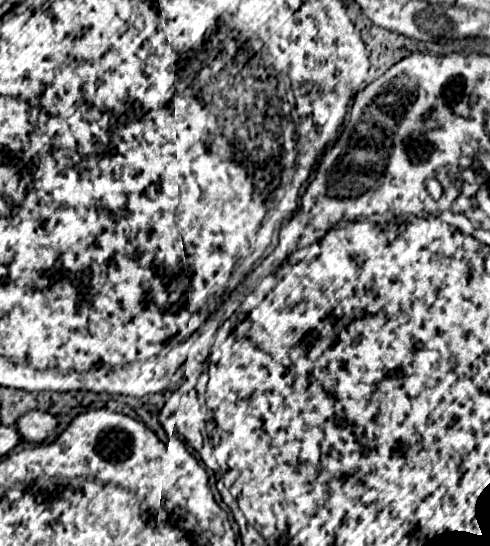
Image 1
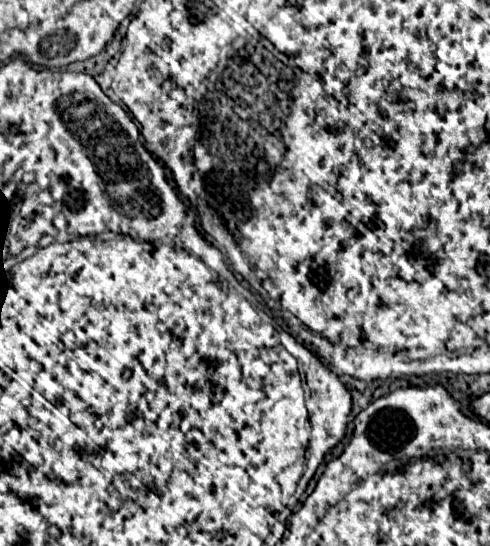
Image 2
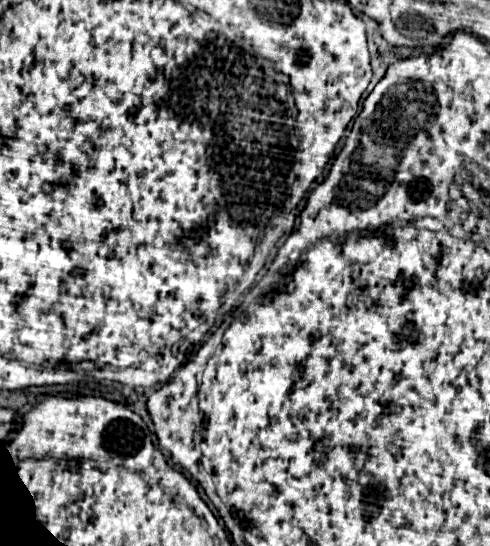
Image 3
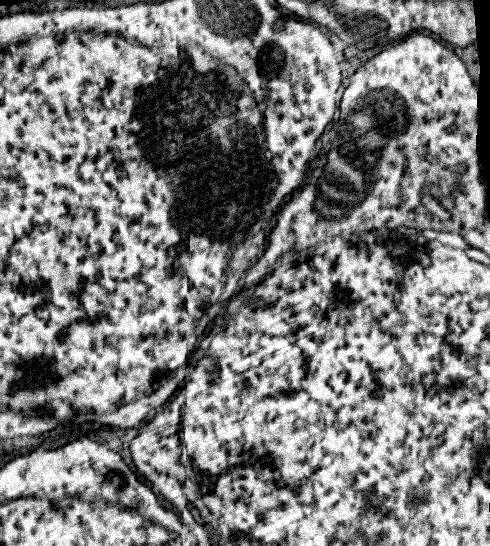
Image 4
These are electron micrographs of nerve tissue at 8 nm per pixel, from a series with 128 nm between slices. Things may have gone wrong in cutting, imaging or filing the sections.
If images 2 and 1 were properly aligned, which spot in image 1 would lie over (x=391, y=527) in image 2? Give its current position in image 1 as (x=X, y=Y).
(x=122, y=544)

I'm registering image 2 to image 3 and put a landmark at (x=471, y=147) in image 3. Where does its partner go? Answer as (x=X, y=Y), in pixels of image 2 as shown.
(x=18, y=163)

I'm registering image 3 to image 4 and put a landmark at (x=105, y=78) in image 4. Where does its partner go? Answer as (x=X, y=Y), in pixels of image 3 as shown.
(x=140, y=37)

